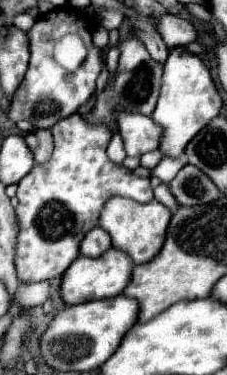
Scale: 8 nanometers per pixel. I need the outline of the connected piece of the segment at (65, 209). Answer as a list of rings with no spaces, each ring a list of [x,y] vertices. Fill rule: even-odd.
[[[72,114],[52,126],[54,136],[54,152],[52,158],[46,164],[34,166],[30,174],[26,174],[18,182],[18,208],[16,216],[20,222],[20,234],[18,234],[18,246],[16,246],[16,268],[22,282],[42,282],[52,280],[58,282],[58,278],[66,272],[70,262],[78,258],[78,246],[84,234],[98,226],[98,216],[104,206],[104,202],[110,196],[126,196],[134,198],[136,202],[148,202],[152,200],[152,186],[150,178],[140,178],[126,170],[120,164],[110,162],[106,156],[106,146],[112,138],[112,132],[108,128],[98,128],[80,118],[80,114]]]

